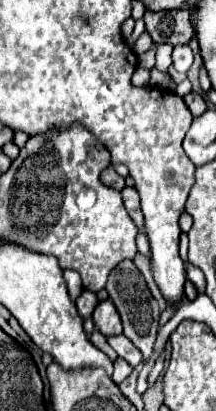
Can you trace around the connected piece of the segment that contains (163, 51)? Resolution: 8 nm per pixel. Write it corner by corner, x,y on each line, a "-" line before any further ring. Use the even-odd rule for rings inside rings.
159,45
157,47
157,63
155,63
155,69
159,69
161,73
167,73
169,71
169,65
171,65
171,47
169,45

